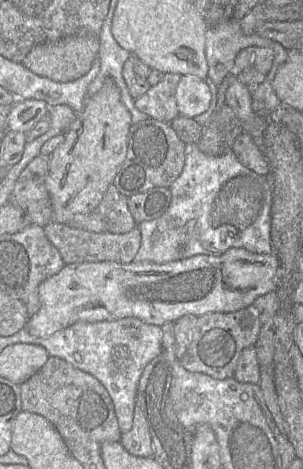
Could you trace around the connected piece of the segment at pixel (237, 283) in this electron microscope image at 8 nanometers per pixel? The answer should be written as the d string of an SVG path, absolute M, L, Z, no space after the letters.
M235 247L220 256L199 254L164 264L68 264L39 286L41 307L29 317L25 329L31 336L46 338L77 322L133 317L162 326L184 315L236 312L253 305L259 296L276 291L279 269L280 261L275 253L257 254Z

